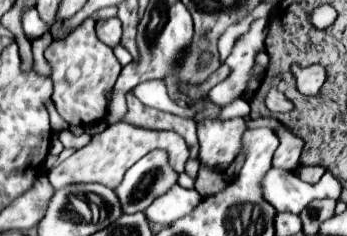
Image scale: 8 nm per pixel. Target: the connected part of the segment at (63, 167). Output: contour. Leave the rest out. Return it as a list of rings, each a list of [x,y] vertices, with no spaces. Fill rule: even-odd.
[[[124,122],[109,125],[103,132],[92,137],[91,142],[76,150],[70,157],[52,168],[48,173],[50,183],[55,189],[63,188],[76,183],[99,183],[109,188],[121,184],[125,172],[149,150],[163,149],[169,154],[169,164],[177,172],[187,172],[196,179],[200,162],[189,159],[189,148],[185,140],[173,131],[145,130],[135,128]]]

